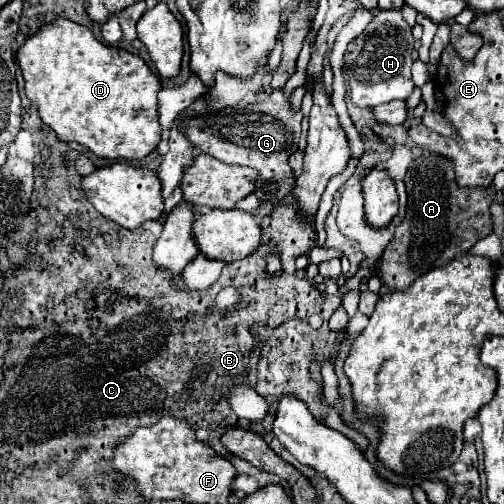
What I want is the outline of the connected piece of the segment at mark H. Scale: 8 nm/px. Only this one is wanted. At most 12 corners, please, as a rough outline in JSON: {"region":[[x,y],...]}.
{"region":[[381,10],[343,74],[355,106],[407,100],[411,26]]}

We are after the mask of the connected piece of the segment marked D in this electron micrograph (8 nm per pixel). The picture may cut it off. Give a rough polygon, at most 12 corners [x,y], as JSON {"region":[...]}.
{"region":[[57,18],[17,50],[59,140],[109,160],[157,148],[161,82]]}

